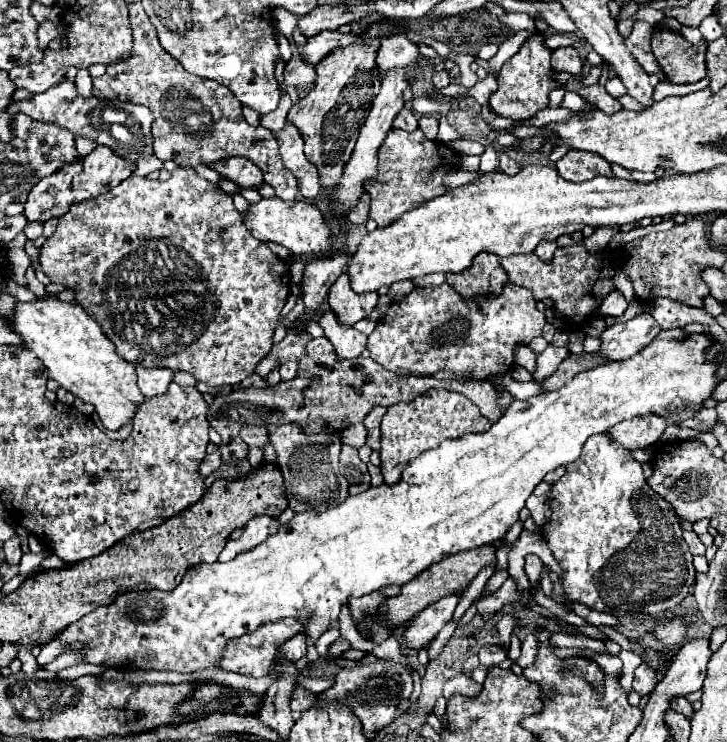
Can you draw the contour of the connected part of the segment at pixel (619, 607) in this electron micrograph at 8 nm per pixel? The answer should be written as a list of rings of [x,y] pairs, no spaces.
[[[593,435],[593,439],[587,439],[577,463],[571,463],[567,473],[551,487],[549,505],[553,513],[549,523],[543,525],[541,535],[563,569],[561,583],[565,587],[567,611],[571,611],[573,603],[583,603],[589,609],[615,617],[635,611],[657,615],[669,611],[689,595],[695,583],[695,567],[693,555],[681,537],[681,521],[673,515],[673,507],[647,485],[641,463],[629,451],[613,447],[609,435]]]

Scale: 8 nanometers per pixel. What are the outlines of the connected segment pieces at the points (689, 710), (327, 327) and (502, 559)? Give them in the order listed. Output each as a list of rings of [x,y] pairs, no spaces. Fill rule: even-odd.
[[[677,697],[677,699],[673,701],[673,711],[683,713],[687,719],[691,719],[691,715],[695,713],[695,711],[693,711],[693,705],[691,705],[685,697]]]
[[[325,311],[325,313],[321,315],[321,319],[319,319],[319,325],[323,327],[325,337],[333,343],[337,355],[351,359],[351,357],[361,355],[361,351],[365,349],[367,335],[355,331],[353,327],[351,327],[351,329],[349,329],[349,327],[341,327],[341,325],[337,323],[337,317],[335,317],[333,313]]]
[[[502,540],[497,544],[497,568],[496,571],[507,569],[508,568],[508,553],[511,549],[511,545],[503,544]]]

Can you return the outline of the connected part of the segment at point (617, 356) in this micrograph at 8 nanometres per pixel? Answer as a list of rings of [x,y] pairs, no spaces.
[[[643,313],[627,323],[615,323],[601,333],[601,357],[607,361],[621,361],[635,355],[645,343],[653,341],[661,333],[657,321]]]

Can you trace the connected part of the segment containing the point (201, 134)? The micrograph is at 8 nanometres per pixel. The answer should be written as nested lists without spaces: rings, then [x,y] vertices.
[[[141,3],[129,5],[129,19],[133,27],[133,57],[125,63],[107,67],[105,75],[93,79],[93,95],[109,101],[129,101],[147,105],[153,115],[153,149],[161,161],[173,159],[181,167],[195,167],[199,163],[211,163],[227,157],[247,157],[261,171],[265,183],[269,183],[277,197],[291,201],[297,199],[297,179],[281,163],[279,143],[273,131],[265,127],[251,127],[241,115],[241,103],[237,97],[211,79],[197,79],[189,75],[163,47],[159,45],[157,31],[149,23]]]

